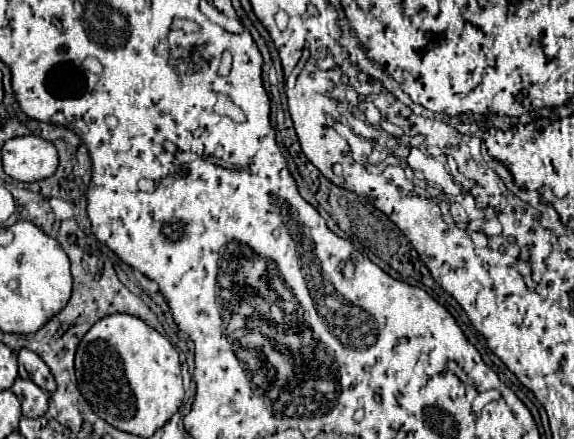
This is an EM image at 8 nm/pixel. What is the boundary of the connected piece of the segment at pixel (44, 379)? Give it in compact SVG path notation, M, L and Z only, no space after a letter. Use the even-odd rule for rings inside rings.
M20 349L18 351L18 367L20 367L20 377L34 381L40 389L54 393L56 391L56 381L48 369L48 365L30 349Z

